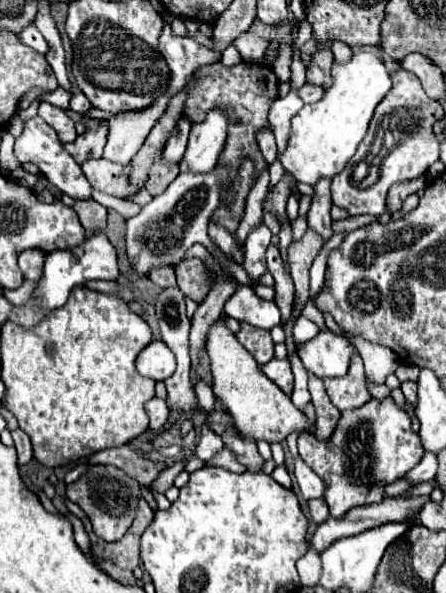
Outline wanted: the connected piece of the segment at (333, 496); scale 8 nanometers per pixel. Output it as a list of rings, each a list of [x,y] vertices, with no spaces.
[[[388,396],[378,404],[372,398],[356,410],[344,410],[328,442],[320,442],[312,434],[298,436],[298,452],[302,460],[326,484],[324,500],[330,508],[330,516],[340,518],[354,506],[380,502],[384,498],[384,486],[400,480],[420,462],[424,448],[418,434],[412,432],[410,422],[410,416]]]

